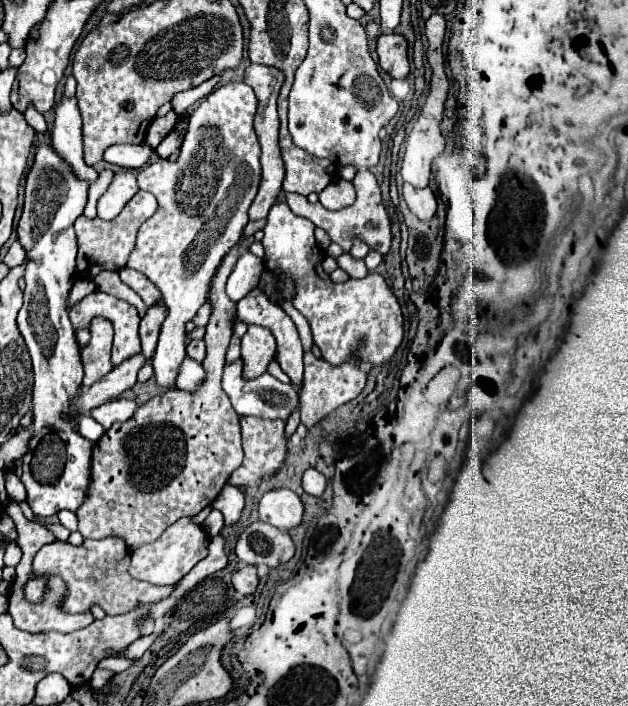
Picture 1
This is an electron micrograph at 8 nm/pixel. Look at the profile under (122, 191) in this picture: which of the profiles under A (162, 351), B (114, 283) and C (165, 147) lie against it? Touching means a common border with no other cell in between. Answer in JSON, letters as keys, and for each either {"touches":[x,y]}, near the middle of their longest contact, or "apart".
{"A":{"touches":[136,180]},"B":"apart","C":"apart"}

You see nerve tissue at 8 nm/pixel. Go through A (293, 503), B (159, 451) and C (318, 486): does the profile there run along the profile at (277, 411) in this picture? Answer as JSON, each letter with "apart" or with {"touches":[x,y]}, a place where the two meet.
{"A":"apart","B":{"touches":[226,394]},"C":"apart"}

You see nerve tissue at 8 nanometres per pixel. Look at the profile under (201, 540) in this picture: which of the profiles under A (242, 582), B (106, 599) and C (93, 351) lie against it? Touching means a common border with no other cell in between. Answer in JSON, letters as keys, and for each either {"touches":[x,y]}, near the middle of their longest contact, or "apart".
{"A":"apart","B":{"touches":[142,580]},"C":"apart"}

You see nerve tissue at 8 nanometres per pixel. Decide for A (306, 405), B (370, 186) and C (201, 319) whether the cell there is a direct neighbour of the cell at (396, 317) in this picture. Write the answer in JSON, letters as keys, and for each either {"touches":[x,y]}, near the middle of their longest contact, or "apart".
{"A":{"touches":[334,364]},"B":{"touches":[298,214]},"C":"apart"}

